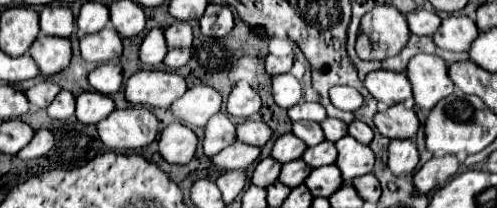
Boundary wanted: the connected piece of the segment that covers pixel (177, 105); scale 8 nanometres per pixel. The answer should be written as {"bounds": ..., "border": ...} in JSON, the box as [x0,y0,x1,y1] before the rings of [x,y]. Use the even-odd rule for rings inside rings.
{"bounds":[171,86,221,128],"border":[[[193,86],[171,104],[173,114],[187,126],[205,128],[209,118],[221,108],[221,94],[211,86]]]}

